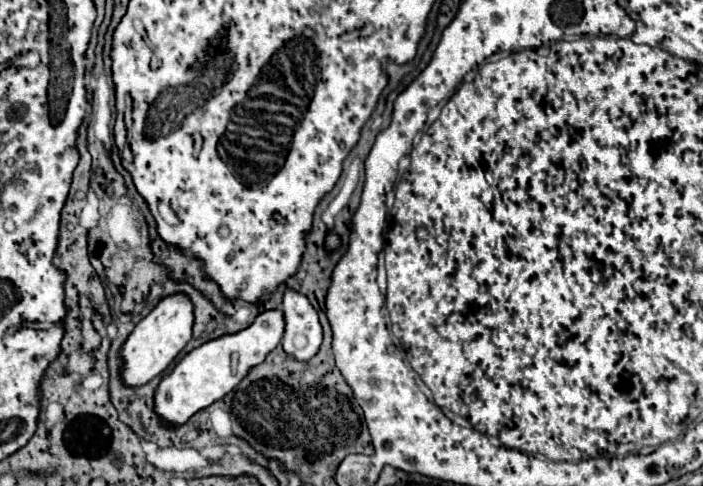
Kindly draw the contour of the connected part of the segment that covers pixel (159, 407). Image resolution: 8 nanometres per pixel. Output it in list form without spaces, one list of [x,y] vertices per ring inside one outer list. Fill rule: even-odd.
[[[265,310],[247,328],[235,334],[223,334],[211,342],[191,350],[159,384],[155,392],[155,412],[165,424],[185,424],[195,412],[221,400],[231,392],[251,368],[261,364],[271,350],[281,342],[285,332],[283,312]]]

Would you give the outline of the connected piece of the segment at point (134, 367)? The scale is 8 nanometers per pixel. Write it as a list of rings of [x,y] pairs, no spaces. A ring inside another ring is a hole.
[[[173,294],[173,296],[161,298],[155,310],[151,310],[151,314],[147,314],[147,318],[143,318],[135,326],[135,330],[129,334],[127,342],[123,344],[123,350],[121,350],[125,360],[125,366],[121,372],[123,382],[127,386],[143,386],[155,376],[159,376],[191,340],[193,320],[195,320],[193,302],[187,294]]]

